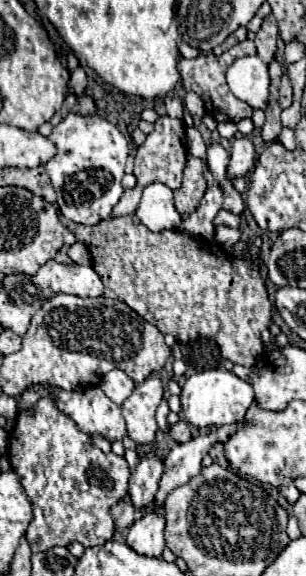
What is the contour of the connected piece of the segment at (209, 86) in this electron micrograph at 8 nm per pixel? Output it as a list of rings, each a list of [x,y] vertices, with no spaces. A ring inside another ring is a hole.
[[[245,40],[245,42],[239,42],[237,46],[233,46],[231,50],[223,52],[221,56],[215,56],[215,54],[209,54],[209,56],[199,54],[197,58],[191,58],[191,60],[181,58],[179,64],[177,64],[179,74],[181,74],[183,88],[197,92],[203,98],[203,102],[205,102],[205,112],[209,116],[213,116],[217,122],[239,122],[241,118],[251,118],[253,108],[247,102],[237,100],[231,94],[231,90],[229,90],[229,86],[225,82],[225,70],[233,64],[233,60],[237,60],[241,56],[249,56],[249,54],[255,54],[255,44],[251,40]]]

